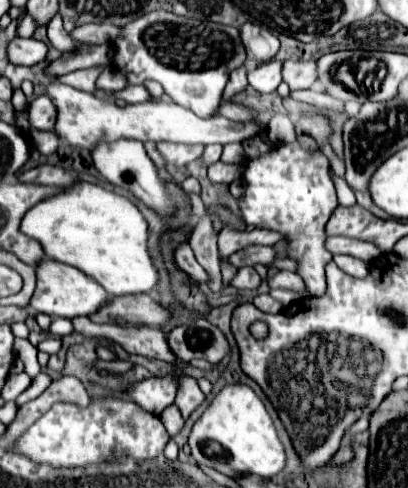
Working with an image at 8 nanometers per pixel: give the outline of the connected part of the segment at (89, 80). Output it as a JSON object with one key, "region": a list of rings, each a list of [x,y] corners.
{"region":[[[103,66],[77,70],[59,77],[58,80],[64,84],[77,88],[78,90],[95,93],[96,80],[103,70]]]}

